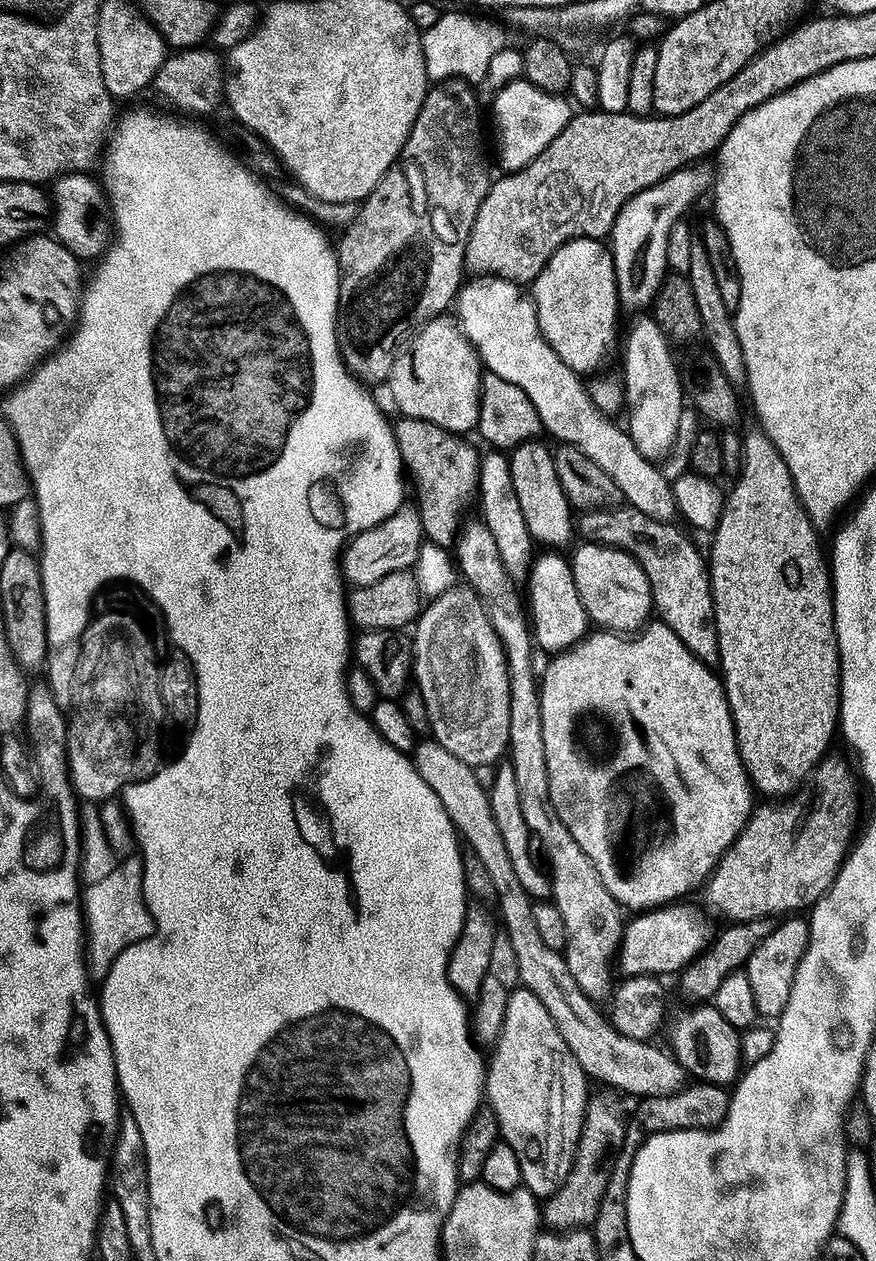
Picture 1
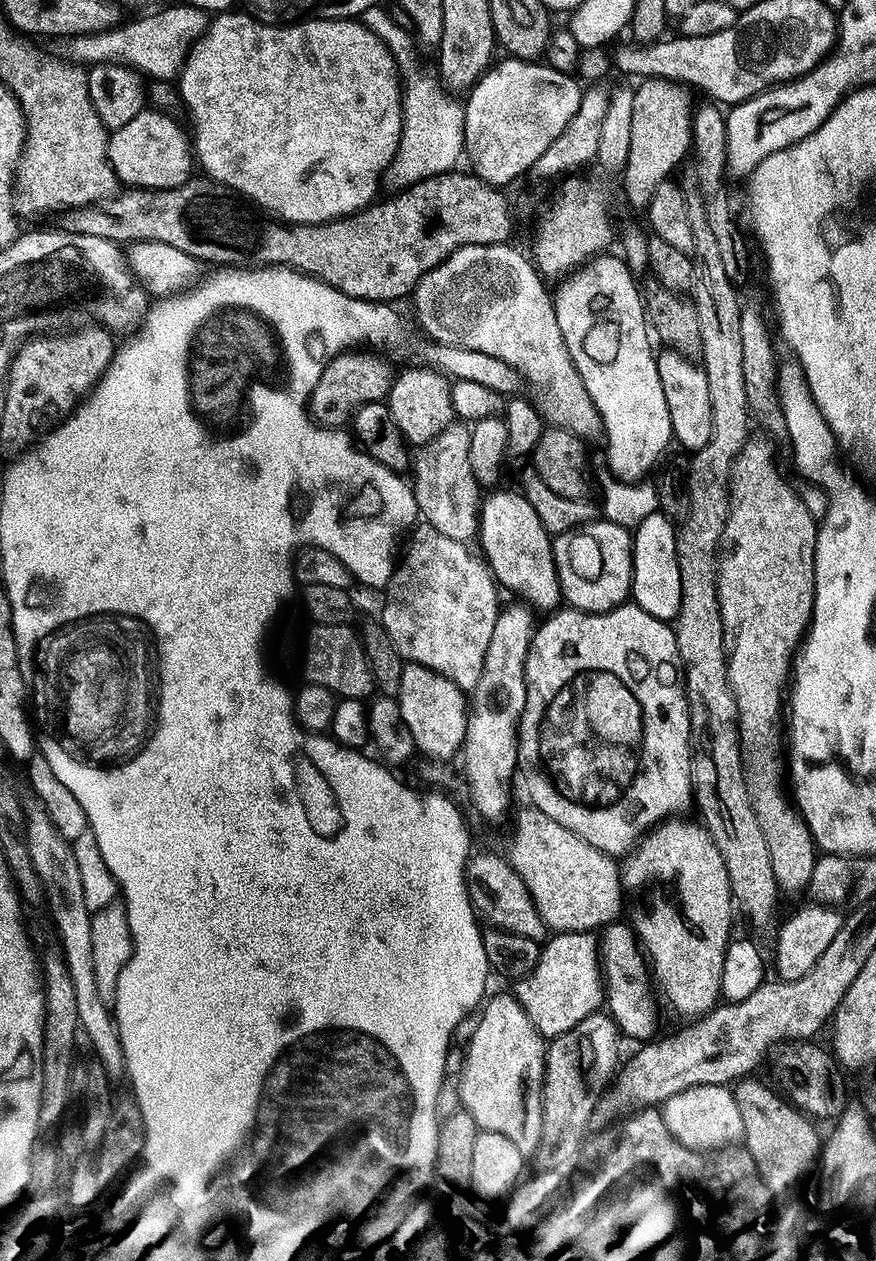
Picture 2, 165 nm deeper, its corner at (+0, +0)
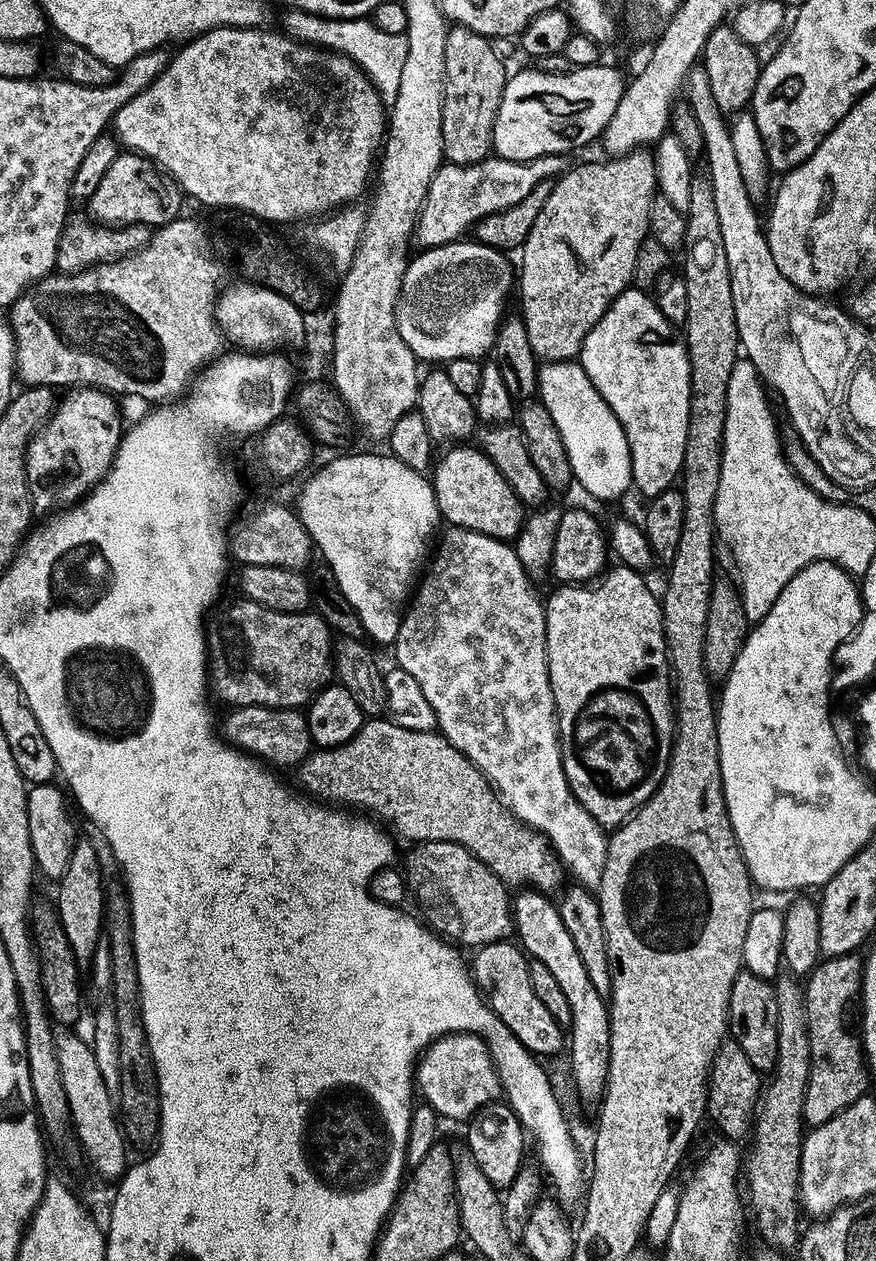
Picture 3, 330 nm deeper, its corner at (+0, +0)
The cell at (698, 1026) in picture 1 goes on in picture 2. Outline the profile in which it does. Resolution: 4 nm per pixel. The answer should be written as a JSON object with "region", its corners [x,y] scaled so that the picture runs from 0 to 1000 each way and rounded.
{"region":[[[700,731],[688,734],[683,742],[687,762],[687,776],[692,791],[692,802],[703,810],[709,819],[725,826],[740,826],[750,821],[753,803],[749,800],[750,787],[742,773],[742,765],[721,738],[720,732]]]}

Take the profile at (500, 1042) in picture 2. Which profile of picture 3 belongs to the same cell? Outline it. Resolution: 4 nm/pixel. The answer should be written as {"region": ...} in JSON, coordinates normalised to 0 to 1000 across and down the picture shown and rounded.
{"region":[[[513,820],[490,828],[473,848],[473,860],[499,886],[533,889],[572,868],[571,851],[551,824],[538,820]]]}

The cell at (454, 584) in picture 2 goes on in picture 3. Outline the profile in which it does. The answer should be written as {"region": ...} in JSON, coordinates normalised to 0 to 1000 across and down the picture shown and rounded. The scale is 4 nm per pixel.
{"region":[[[516,417],[510,420],[513,422],[503,427],[502,432],[499,435],[497,432],[495,440],[492,442],[491,446],[487,448],[486,453],[483,454],[482,459],[478,461],[477,466],[465,480],[463,485],[460,486],[450,511],[450,516],[452,516],[451,526],[459,531],[463,531],[463,534],[468,534],[468,538],[473,538],[473,541],[477,541],[482,550],[486,550],[486,557],[491,557],[491,560],[498,567],[498,577],[502,583],[508,584],[514,588],[514,592],[522,593],[556,617],[576,641],[595,653],[599,653],[603,657],[608,657],[611,660],[615,660],[630,670],[630,674],[635,676],[636,682],[651,692],[652,697],[653,695],[658,697],[654,699],[661,699],[672,706],[679,705],[685,700],[687,690],[692,684],[694,663],[691,657],[662,638],[660,633],[655,633],[655,630],[646,620],[646,614],[642,611],[639,583],[635,575],[635,561],[632,560],[630,548],[628,547],[626,523],[623,522],[622,477],[619,473],[616,476],[615,471],[607,467],[608,461],[605,459],[603,453],[591,446],[589,435],[583,431],[565,428],[555,423],[542,422],[535,419]]]}

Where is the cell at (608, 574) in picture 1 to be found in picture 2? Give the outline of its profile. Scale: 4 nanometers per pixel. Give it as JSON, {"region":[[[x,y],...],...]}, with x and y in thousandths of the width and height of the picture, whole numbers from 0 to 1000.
{"region":[[[691,411],[666,416],[653,422],[644,422],[630,430],[635,454],[639,459],[639,472],[652,481],[666,485],[694,485],[713,478],[721,472],[721,426],[723,423],[710,416]]]}

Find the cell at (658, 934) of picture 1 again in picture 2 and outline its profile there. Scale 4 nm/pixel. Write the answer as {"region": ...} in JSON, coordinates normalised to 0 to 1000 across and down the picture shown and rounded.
{"region":[[[637,739],[624,743],[604,774],[588,778],[587,789],[618,822],[634,823],[648,818],[664,807],[686,802],[691,795],[687,762],[676,739]]]}

